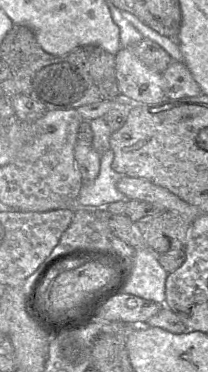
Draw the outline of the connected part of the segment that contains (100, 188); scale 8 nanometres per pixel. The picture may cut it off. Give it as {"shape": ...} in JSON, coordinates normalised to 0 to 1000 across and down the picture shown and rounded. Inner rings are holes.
{"shape":[[[514,403],[481,419],[481,460],[442,489],[394,495],[365,551],[341,556],[351,567],[370,559],[481,556],[606,538],[606,530],[563,508],[563,489],[582,476],[611,476],[553,462],[538,454],[548,414]]]}

